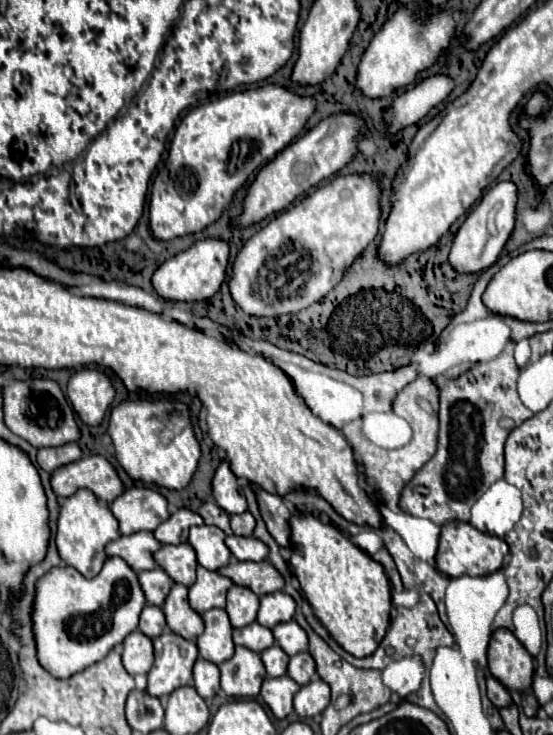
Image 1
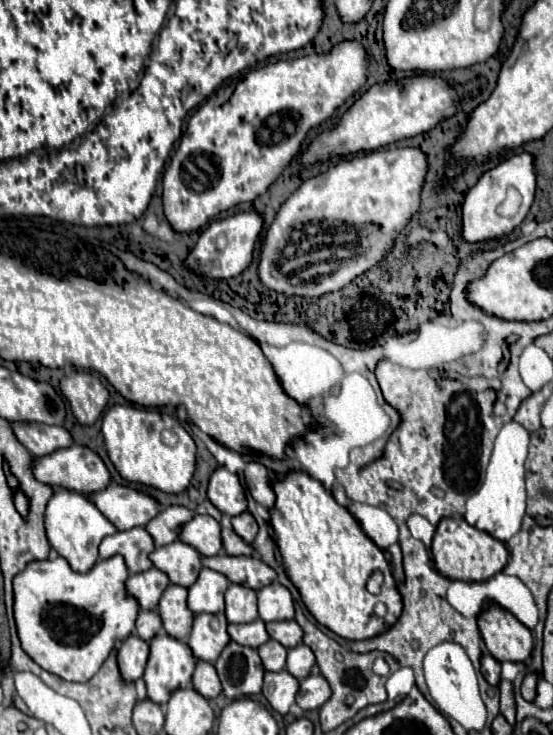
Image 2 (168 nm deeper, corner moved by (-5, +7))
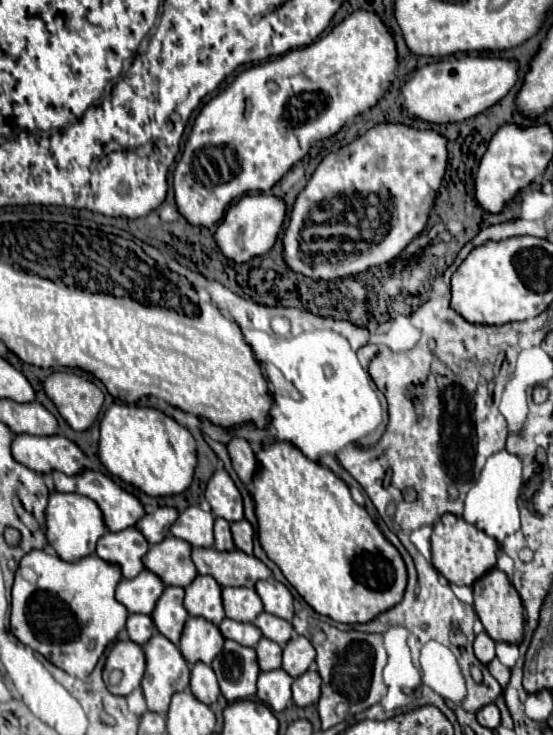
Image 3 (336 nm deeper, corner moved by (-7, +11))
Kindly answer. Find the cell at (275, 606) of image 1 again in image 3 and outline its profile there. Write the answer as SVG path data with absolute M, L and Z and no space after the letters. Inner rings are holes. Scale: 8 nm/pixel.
M269 578L269 580L259 580L255 590L259 590L259 598L263 600L265 612L275 614L287 622L293 620L293 614L295 614L293 596L285 584Z

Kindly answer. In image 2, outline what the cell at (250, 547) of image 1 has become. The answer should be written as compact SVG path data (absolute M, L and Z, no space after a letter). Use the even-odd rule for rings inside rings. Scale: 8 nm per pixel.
M223 526L221 530L221 540L223 540L223 550L227 556L249 556L253 554L253 548L247 546L231 526Z

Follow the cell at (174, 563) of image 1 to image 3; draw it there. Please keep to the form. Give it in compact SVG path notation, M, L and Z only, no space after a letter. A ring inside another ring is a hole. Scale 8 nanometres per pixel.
M167 536L167 540L153 544L143 558L143 564L167 586L185 588L197 576L197 568L191 560L191 544L175 536Z

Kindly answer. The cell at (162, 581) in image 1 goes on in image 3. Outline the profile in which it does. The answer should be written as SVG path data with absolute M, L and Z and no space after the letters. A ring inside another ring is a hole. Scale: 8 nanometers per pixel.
M143 570L137 578L123 578L117 586L117 600L129 610L139 614L151 614L165 584L151 570Z

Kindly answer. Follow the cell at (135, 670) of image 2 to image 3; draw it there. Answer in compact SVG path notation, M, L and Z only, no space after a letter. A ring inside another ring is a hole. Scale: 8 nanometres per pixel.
M119 640L107 656L103 676L105 676L105 682L107 682L107 676L109 676L111 670L121 670L123 678L115 686L107 682L107 688L113 694L119 694L119 696L131 694L135 688L141 686L141 680L143 680L143 674L145 674L145 664L147 662L145 662L145 656L143 656L143 646L135 644L133 640Z

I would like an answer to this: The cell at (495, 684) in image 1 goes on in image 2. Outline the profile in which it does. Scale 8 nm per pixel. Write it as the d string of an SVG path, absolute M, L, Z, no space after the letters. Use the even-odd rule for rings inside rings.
M481 654L481 674L485 676L485 680L491 686L497 686L499 684L499 674L501 674L501 664L489 654Z

